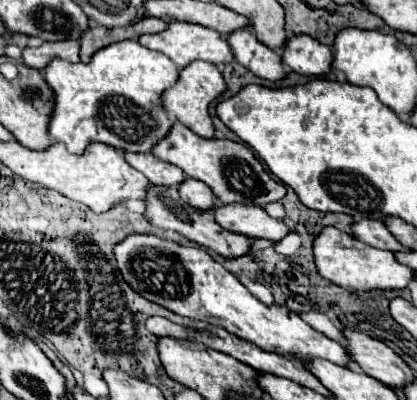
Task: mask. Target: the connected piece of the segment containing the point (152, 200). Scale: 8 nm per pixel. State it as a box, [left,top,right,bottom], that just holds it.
[143,184,251,258]

